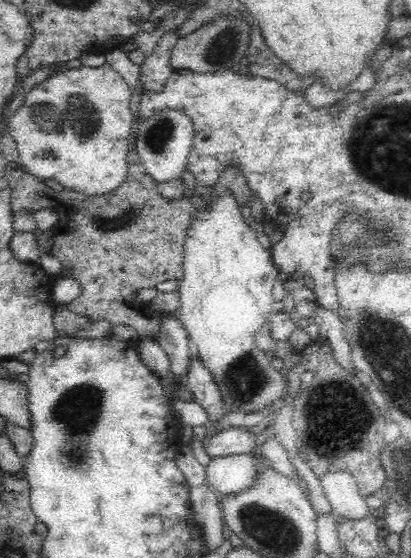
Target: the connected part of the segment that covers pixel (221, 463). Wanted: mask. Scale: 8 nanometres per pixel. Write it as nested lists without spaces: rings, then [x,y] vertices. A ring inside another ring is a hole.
[[[258,452],[216,457],[206,466],[206,480],[219,495],[246,492],[265,463],[268,464]]]

